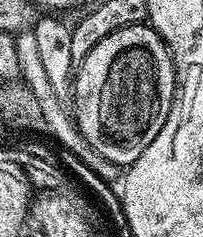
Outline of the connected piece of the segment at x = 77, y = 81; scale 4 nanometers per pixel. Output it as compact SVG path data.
M148 25L123 27L114 33L110 33L102 41L98 41L98 45L94 45L94 49L90 49L88 55L78 65L78 74L74 79L74 102L76 101L74 122L76 127L79 128L79 132L88 139L89 143L92 143L96 147L98 153L104 155L111 162L119 165L130 165L144 152L146 145L150 145L150 141L154 141L154 137L158 137L158 129L162 129L162 125L170 113L170 105L172 104L174 92L176 92L176 78L172 72L172 58L169 57L168 47L160 39L159 33L153 31Z

